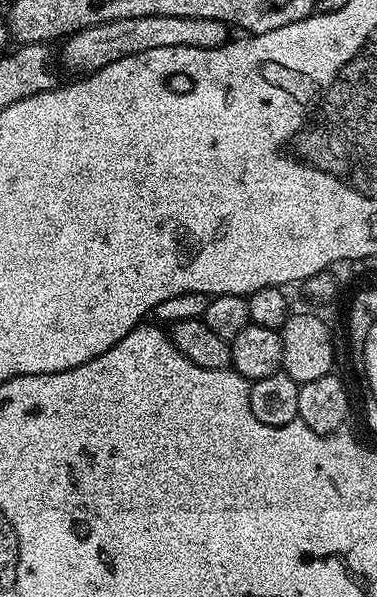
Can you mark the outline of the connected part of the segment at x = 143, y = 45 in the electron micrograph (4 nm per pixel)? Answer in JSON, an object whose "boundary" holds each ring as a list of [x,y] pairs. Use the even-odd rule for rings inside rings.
{"boundary":[[[138,16],[137,18],[121,18],[110,20],[104,24],[94,24],[80,32],[66,37],[62,41],[63,49],[57,52],[57,56],[63,59],[63,64],[71,74],[90,74],[117,62],[126,56],[141,54],[145,50],[158,50],[161,46],[189,46],[190,48],[216,48],[226,44],[229,39],[228,25],[222,20],[213,18],[193,18],[192,16]]]}

